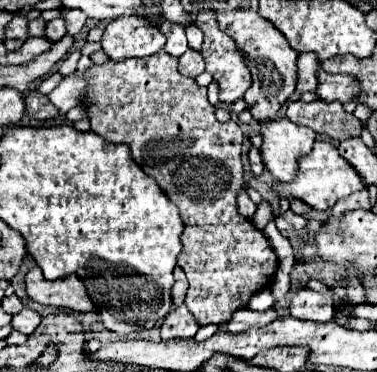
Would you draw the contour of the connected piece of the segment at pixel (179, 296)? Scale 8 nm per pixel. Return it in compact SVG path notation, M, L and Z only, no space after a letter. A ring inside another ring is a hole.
M181 267L175 269L175 285L173 285L173 305L181 305L185 301L185 293L187 293L187 277L183 273Z

